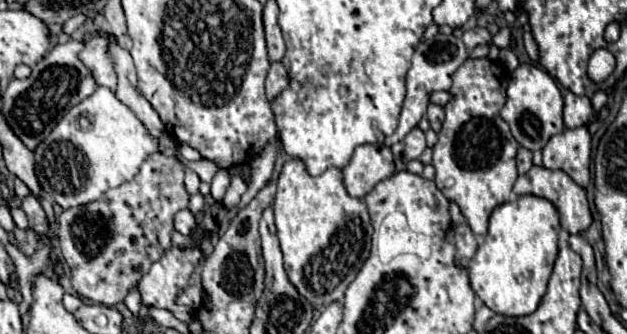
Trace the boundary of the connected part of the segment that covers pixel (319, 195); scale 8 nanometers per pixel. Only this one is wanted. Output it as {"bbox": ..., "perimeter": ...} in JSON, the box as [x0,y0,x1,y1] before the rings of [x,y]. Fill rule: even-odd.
{"bbox":[275,159,373,309],"perimeter":[[[301,159],[283,165],[275,197],[275,225],[283,251],[285,271],[291,283],[317,309],[341,301],[371,251],[373,225],[363,199],[347,193],[343,173],[337,167],[319,177],[311,177]]]}

